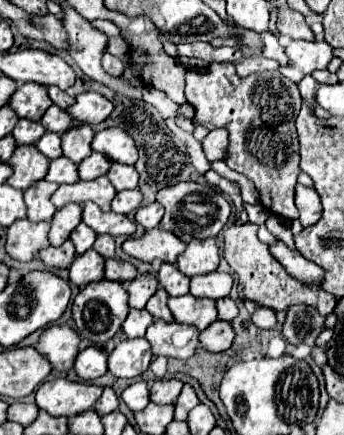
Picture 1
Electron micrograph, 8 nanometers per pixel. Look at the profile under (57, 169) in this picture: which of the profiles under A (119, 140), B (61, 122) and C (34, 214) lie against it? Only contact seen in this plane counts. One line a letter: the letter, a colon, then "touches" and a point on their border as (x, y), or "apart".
A: apart
B: apart
C: touches (51, 181)

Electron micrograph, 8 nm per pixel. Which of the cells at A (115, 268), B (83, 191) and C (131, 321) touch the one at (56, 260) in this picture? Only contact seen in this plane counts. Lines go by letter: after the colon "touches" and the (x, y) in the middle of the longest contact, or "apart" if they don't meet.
A: apart
B: apart
C: apart

